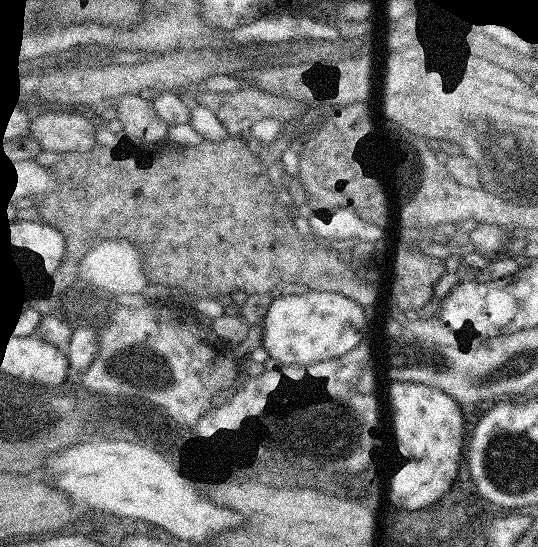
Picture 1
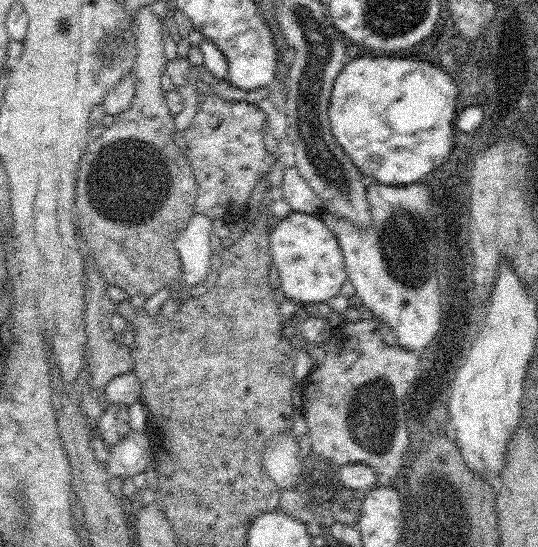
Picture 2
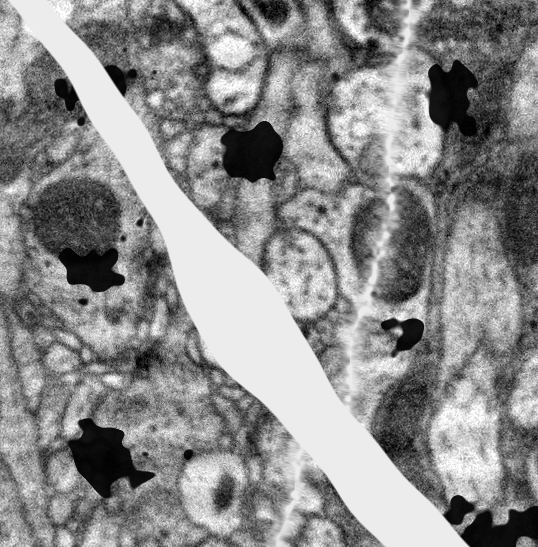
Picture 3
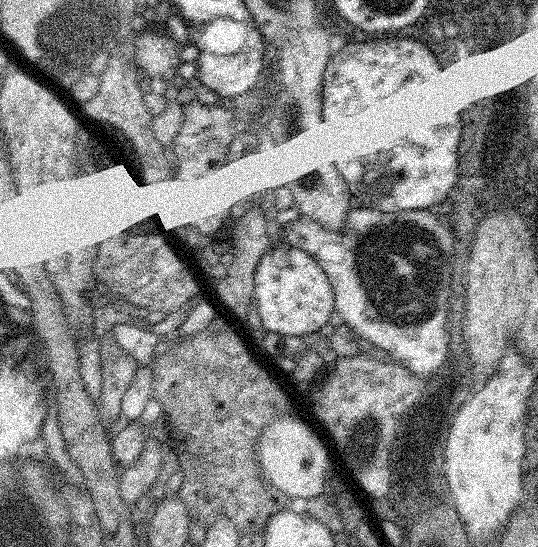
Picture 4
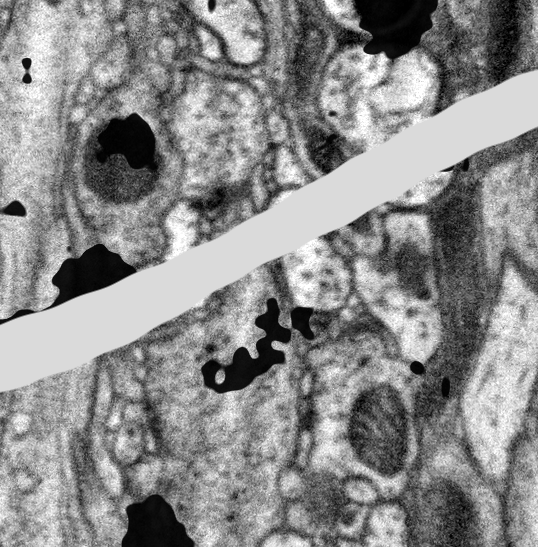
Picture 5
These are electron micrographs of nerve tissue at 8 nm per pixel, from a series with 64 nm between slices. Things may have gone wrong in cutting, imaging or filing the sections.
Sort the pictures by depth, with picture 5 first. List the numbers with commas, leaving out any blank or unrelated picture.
5, 2, 1, 4, 3

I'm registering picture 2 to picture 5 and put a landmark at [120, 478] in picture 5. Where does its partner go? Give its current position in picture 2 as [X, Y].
[109, 453]

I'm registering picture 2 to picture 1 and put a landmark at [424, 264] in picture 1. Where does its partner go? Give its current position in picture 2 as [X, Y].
[214, 118]

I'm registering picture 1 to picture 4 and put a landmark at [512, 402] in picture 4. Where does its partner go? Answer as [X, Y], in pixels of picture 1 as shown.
[159, 508]

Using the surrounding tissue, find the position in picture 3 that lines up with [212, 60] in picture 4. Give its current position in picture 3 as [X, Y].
[223, 75]

